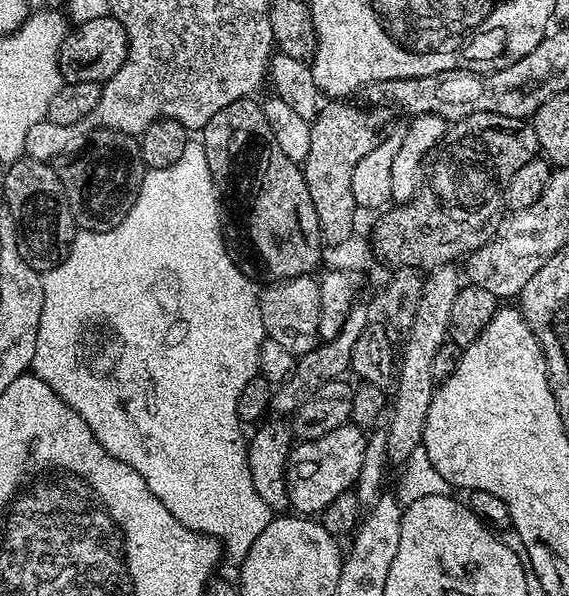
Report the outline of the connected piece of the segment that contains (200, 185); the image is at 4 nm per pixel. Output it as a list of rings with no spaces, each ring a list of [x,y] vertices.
[[[189,143],[185,147],[183,154],[181,154],[181,159],[177,159],[177,163],[173,163],[173,167],[144,172],[143,182],[139,188],[137,199],[133,203],[129,215],[125,215],[125,219],[117,228],[110,229],[104,233],[94,233],[88,229],[76,232],[71,244],[71,250],[67,253],[67,258],[55,269],[42,274],[45,303],[41,307],[41,327],[37,327],[37,351],[33,351],[31,369],[34,376],[40,377],[70,409],[77,411],[77,415],[81,415],[81,419],[85,419],[89,431],[93,431],[93,435],[99,440],[101,447],[105,447],[105,451],[109,451],[109,455],[113,455],[121,463],[125,463],[127,468],[132,469],[135,475],[142,479],[143,485],[149,487],[149,491],[153,495],[157,495],[157,499],[161,499],[161,503],[165,503],[165,507],[169,507],[169,515],[173,515],[173,519],[177,519],[177,523],[183,524],[184,527],[193,533],[203,533],[207,537],[218,539],[225,550],[226,560],[228,557],[233,563],[232,566],[238,567],[243,564],[245,555],[249,555],[249,547],[253,547],[257,535],[261,535],[261,531],[265,531],[265,527],[269,527],[269,523],[273,520],[273,510],[265,503],[265,499],[261,499],[261,495],[257,495],[257,491],[253,487],[253,479],[249,475],[249,467],[247,466],[245,433],[243,437],[242,431],[239,430],[241,422],[237,415],[237,398],[240,397],[241,390],[245,387],[245,383],[249,383],[249,379],[253,379],[259,373],[259,349],[263,345],[265,334],[263,331],[263,320],[261,319],[261,307],[259,306],[260,290],[258,288],[255,289],[254,283],[231,262],[231,257],[227,254],[227,245],[223,242],[223,229],[219,226],[219,201],[221,205],[221,197],[215,188],[215,180],[211,178],[203,146],[199,143]]]

